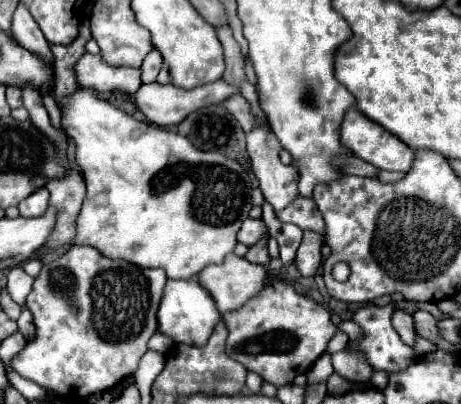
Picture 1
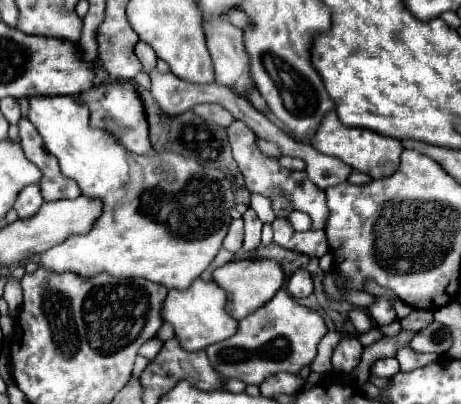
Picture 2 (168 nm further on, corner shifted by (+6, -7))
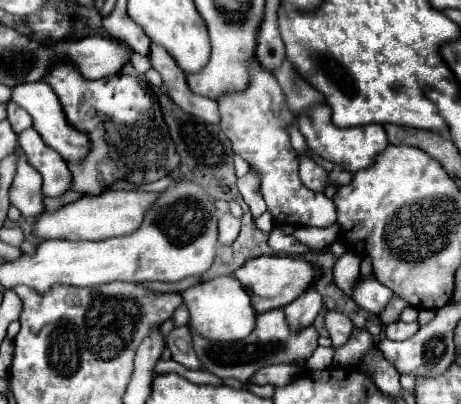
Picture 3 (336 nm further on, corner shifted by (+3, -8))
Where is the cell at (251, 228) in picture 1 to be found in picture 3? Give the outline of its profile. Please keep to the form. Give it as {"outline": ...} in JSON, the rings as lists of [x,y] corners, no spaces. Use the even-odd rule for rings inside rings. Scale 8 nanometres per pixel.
{"outline":[[[230,212],[222,214],[218,220],[218,244],[226,246],[232,244],[238,238],[240,232],[240,220],[234,218]]]}

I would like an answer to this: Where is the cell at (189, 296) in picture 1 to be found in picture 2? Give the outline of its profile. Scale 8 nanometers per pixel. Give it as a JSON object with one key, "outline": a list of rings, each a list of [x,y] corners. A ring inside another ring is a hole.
{"outline":[[[195,279],[187,291],[171,289],[163,303],[163,321],[173,325],[175,337],[185,351],[201,351],[213,343],[231,337],[237,329],[237,321],[225,311],[225,291],[211,281]]]}

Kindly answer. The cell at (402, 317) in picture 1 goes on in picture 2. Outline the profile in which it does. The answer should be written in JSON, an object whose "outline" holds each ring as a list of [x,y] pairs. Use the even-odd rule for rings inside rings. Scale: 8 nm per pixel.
{"outline":[[[379,297],[377,303],[369,307],[369,313],[371,313],[371,317],[377,321],[379,327],[389,325],[389,323],[393,323],[393,321],[397,319],[397,317],[395,317],[395,311],[393,311],[393,307],[391,307],[391,303],[389,303],[389,297]]]}

